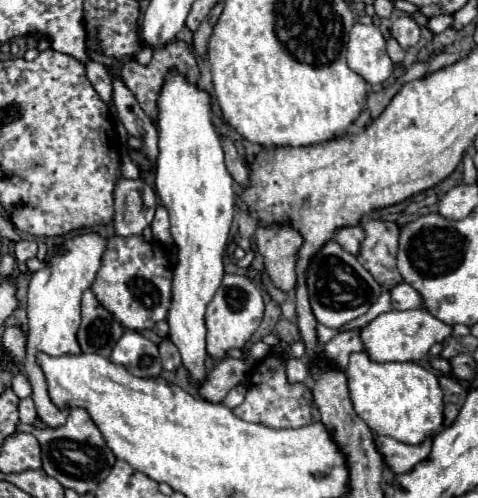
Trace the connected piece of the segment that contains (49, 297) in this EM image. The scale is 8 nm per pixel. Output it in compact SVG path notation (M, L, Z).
M82 234L64 242L66 252L54 254L48 258L48 266L32 274L28 286L28 346L26 346L26 360L24 372L32 384L32 400L36 404L38 418L48 428L64 426L70 408L58 408L48 396L48 384L36 356L40 352L48 356L66 356L66 354L80 354L80 344L76 340L76 332L80 326L80 298L84 290L88 290L94 282L94 276L100 268L100 256L104 252L104 240L98 234Z

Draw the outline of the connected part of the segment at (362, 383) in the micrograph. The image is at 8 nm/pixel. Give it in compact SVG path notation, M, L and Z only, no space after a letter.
M354 352L350 356L346 376L348 376L348 390L350 390L350 400L354 404L354 410L372 428L374 434L390 436L404 444L420 444L428 434L442 428L444 406L442 406L442 390L440 390L438 378L430 370L422 368L420 364L416 364L416 362L384 362L384 364L380 364L380 362L370 360L368 352Z

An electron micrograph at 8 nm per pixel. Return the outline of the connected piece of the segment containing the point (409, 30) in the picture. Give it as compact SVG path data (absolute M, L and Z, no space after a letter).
M402 16L392 24L390 34L398 40L398 44L406 50L410 46L414 46L420 40L420 28L418 24L410 18L410 16Z

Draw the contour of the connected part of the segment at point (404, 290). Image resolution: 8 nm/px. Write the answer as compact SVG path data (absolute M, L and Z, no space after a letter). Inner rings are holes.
M406 282L396 284L394 288L388 290L390 292L390 300L392 300L392 308L394 310L410 310L410 308L420 308L422 298L420 294Z

